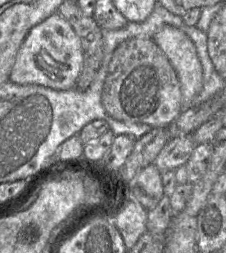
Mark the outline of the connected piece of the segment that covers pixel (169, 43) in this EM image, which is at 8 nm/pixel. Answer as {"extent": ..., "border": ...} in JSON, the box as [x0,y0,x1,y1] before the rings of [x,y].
{"extent":[152,26,203,110],"border":[[[164,26],[152,40],[166,55],[177,74],[182,94],[182,110],[191,108],[193,99],[203,86],[202,65],[193,41],[173,26]]]}

